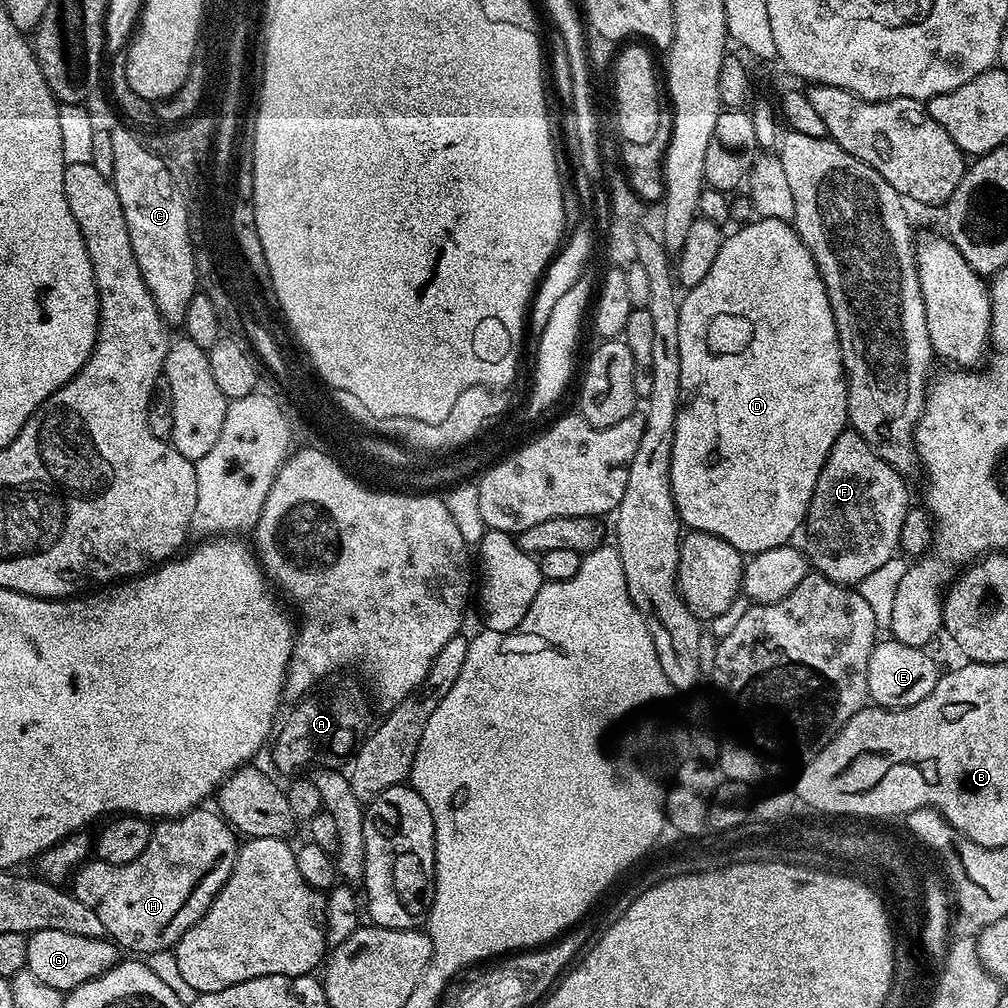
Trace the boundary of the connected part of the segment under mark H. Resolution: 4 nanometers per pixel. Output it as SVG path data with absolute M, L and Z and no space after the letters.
M201 806L185 816L161 819L144 853L126 866L110 866L92 858L75 869L72 895L102 918L105 933L121 949L129 948L132 954L175 949L182 934L206 915L212 899L230 878L238 851L237 833L223 816L206 809Z

